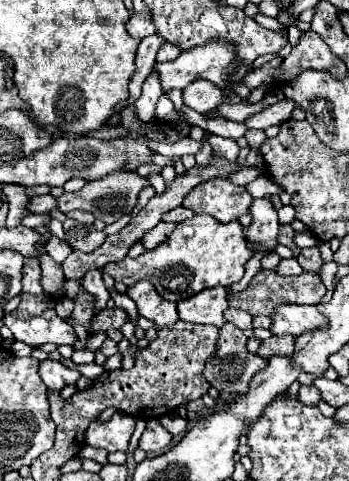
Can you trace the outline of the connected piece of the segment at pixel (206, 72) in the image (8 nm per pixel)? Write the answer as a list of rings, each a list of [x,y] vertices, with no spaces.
[[[215,38],[215,40],[207,42],[207,44],[201,44],[199,48],[189,48],[187,52],[181,52],[181,56],[177,60],[155,64],[155,70],[159,72],[163,92],[167,92],[171,88],[183,90],[187,84],[191,84],[193,80],[199,80],[199,78],[215,82],[219,88],[223,88],[223,86],[227,86],[229,78],[237,72],[237,62],[239,62],[239,58],[235,54],[233,44],[227,44],[225,40]]]

